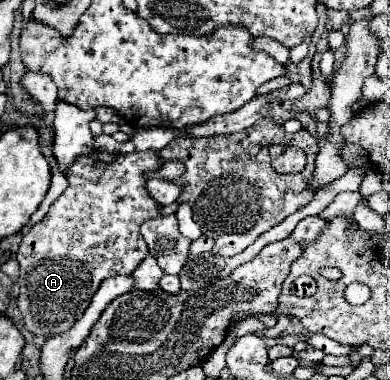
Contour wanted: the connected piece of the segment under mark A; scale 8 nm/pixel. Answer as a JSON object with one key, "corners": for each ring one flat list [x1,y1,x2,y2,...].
{"corners":[[94,151,72,163,68,171,68,189,54,201,46,217,34,225,22,239,16,253,20,263,20,295,18,309,24,319,24,327,34,337,52,337,68,331,80,315,84,315,92,295,98,291,100,283,114,275,132,275,140,261,148,255,148,245,140,235,140,225,158,215,158,203,146,191,146,171,158,169,158,153,106,153]]}

